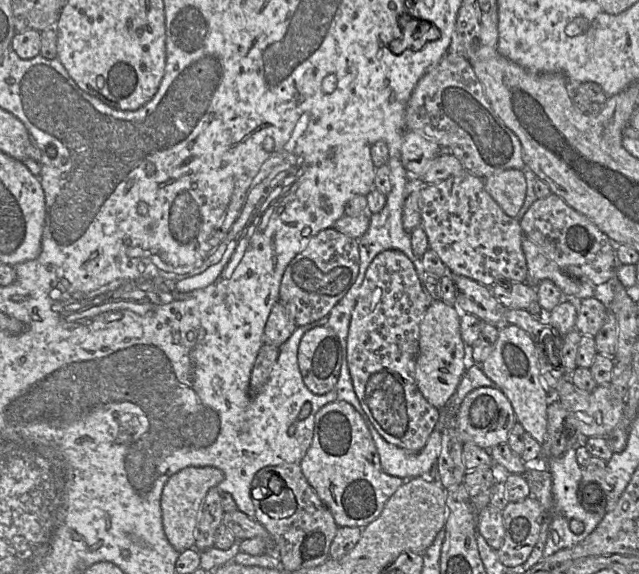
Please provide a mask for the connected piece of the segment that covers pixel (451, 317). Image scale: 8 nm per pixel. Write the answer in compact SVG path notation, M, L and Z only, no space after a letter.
M438 299L429 303L420 323L415 377L422 395L436 409L445 407L467 370L466 344L460 333L460 316L457 306L448 305Z

